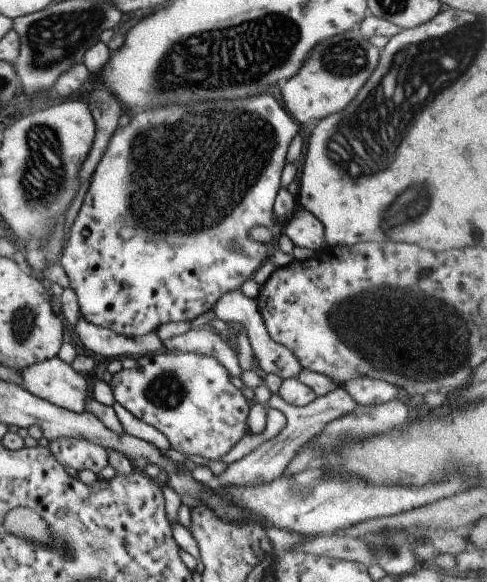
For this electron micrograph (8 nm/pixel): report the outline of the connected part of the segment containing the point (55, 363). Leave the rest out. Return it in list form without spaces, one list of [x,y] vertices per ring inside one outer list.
[[[57,357],[19,370],[17,386],[52,405],[73,412],[84,412],[86,382],[80,374]]]

